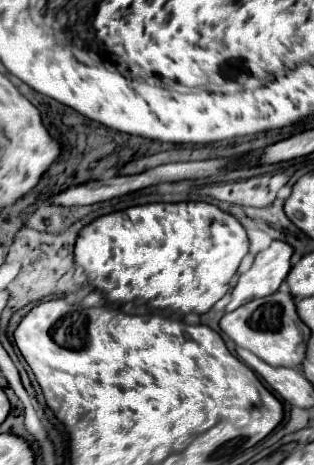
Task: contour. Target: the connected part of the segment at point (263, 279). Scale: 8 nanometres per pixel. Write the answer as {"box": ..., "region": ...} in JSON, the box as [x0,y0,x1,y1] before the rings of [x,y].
{"box":[227,241,293,311],"region":[[[273,241],[265,251],[257,253],[249,271],[239,275],[237,285],[231,291],[227,311],[237,309],[251,299],[275,293],[291,269],[291,255],[293,249],[285,241]]]}

